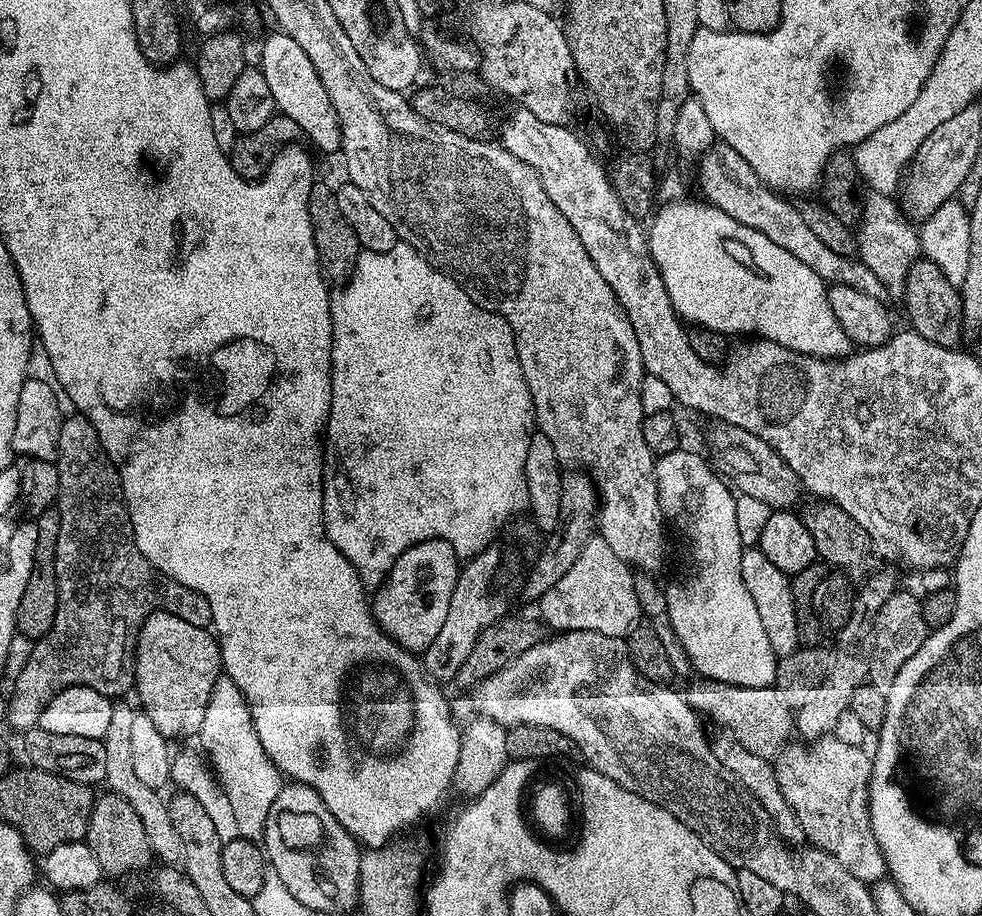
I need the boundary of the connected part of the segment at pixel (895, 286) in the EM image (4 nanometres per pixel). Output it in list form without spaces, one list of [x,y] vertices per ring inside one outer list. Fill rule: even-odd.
[[[869,191],[865,195],[863,214],[857,225],[855,237],[859,261],[878,276],[889,295],[896,294],[898,296],[904,291],[909,271],[912,269],[915,260],[919,259],[921,249],[919,231],[907,220],[902,212],[901,214],[898,212],[898,208],[892,199],[894,198],[891,195],[883,192]]]

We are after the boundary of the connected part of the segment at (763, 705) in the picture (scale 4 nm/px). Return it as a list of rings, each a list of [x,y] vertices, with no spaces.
[[[696,678],[696,681],[689,686],[688,692],[683,693],[685,702],[692,707],[692,711],[701,717],[713,720],[720,728],[728,731],[727,735],[731,739],[742,742],[750,754],[758,754],[758,758],[775,761],[785,746],[790,743],[794,736],[794,711],[790,706],[786,706],[776,687],[755,688],[754,686],[742,686],[741,684],[731,684],[721,680],[709,680],[707,678]]]

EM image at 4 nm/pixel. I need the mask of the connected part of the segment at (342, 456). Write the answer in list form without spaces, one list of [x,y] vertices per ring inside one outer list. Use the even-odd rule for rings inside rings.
[[[398,242],[389,252],[361,251],[351,276],[330,296],[332,319],[332,401],[324,446],[324,533],[352,563],[365,589],[375,590],[384,583],[388,571],[403,552],[427,540],[445,540],[454,546],[457,557],[471,558],[497,539],[500,527],[515,512],[528,507],[526,490],[526,446],[536,428],[530,390],[518,362],[512,328],[503,317],[479,308],[470,294],[451,290],[444,273],[426,262],[410,245]]]

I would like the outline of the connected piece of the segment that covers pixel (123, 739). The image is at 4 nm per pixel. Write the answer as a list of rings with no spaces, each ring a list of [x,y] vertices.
[[[116,702],[112,705],[110,726],[107,728],[103,739],[106,746],[106,774],[104,775],[103,783],[111,791],[117,792],[122,798],[126,798],[126,802],[130,802],[130,806],[134,806],[134,811],[137,812],[139,821],[142,822],[142,826],[146,829],[146,838],[150,838],[153,857],[164,866],[179,865],[184,859],[182,838],[178,838],[178,830],[174,830],[165,797],[160,797],[163,795],[155,788],[142,786],[142,781],[139,780],[138,774],[134,774],[130,733],[137,713],[120,703],[124,702]]]

